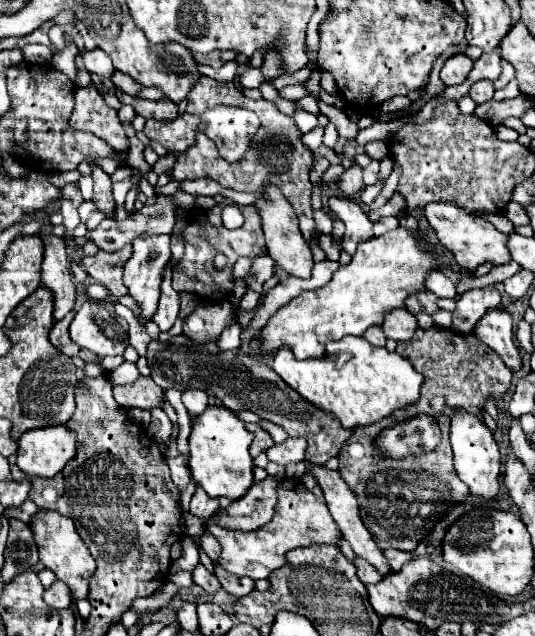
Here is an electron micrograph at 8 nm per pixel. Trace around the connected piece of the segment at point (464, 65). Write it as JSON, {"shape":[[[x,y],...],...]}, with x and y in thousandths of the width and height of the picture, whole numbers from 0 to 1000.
{"shape":[[[858,83],[836,93],[836,99],[824,108],[824,124],[832,134],[858,134],[873,124],[880,108],[884,108],[884,96],[869,83]]]}

